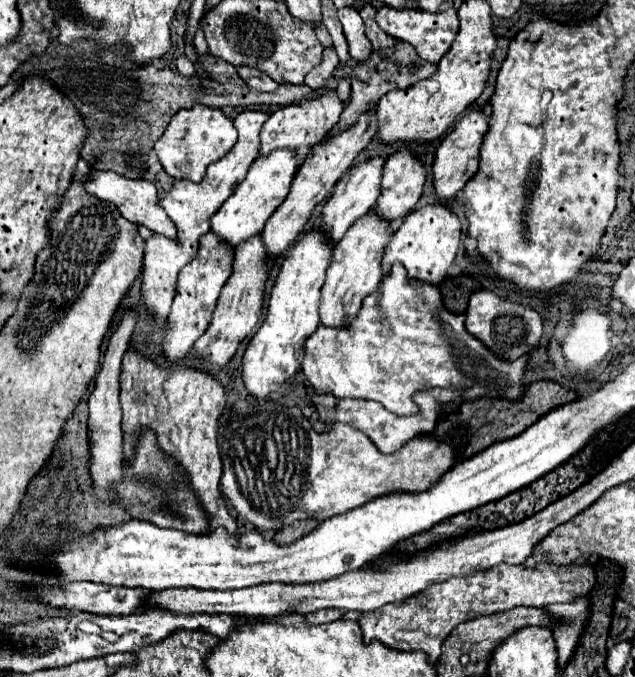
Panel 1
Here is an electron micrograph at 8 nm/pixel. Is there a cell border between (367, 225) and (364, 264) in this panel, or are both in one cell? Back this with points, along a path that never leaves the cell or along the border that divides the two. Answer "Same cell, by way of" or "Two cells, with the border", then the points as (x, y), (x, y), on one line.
Same cell, by way of (363, 246)

